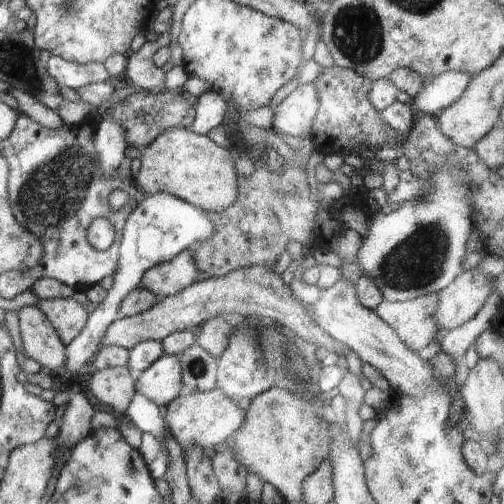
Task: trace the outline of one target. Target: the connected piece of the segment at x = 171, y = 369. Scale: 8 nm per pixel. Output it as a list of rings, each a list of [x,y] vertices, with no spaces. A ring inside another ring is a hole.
[[[162,355],[138,378],[138,392],[144,394],[157,407],[166,406],[185,392],[180,372],[180,356]]]

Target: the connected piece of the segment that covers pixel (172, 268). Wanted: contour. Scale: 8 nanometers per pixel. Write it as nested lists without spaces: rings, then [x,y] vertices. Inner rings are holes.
[[[183,250],[172,260],[149,268],[141,280],[141,286],[161,298],[178,294],[184,288],[198,282],[200,274],[202,272],[196,268],[194,254],[190,250]]]

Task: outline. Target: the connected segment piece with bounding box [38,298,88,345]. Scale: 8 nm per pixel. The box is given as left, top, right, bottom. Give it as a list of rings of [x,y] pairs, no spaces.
[[[73,298],[41,300],[38,308],[49,318],[66,345],[80,334],[88,318],[88,312]]]

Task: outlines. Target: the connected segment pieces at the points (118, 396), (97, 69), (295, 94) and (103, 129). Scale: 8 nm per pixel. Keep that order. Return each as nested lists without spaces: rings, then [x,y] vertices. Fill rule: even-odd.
[[[128,366],[97,370],[89,381],[89,390],[114,410],[126,410],[134,396],[134,380],[130,378]]]
[[[51,55],[45,65],[50,76],[60,86],[66,86],[74,91],[78,91],[78,88],[83,88],[88,84],[115,82],[109,74],[109,69],[100,62],[76,64],[64,60],[61,56]]]
[[[300,83],[274,109],[272,131],[280,136],[307,138],[320,108],[320,94],[314,83]]]
[[[107,114],[98,123],[94,135],[94,148],[98,152],[98,164],[102,166],[102,176],[108,178],[124,159],[127,148],[126,130],[122,122]]]

